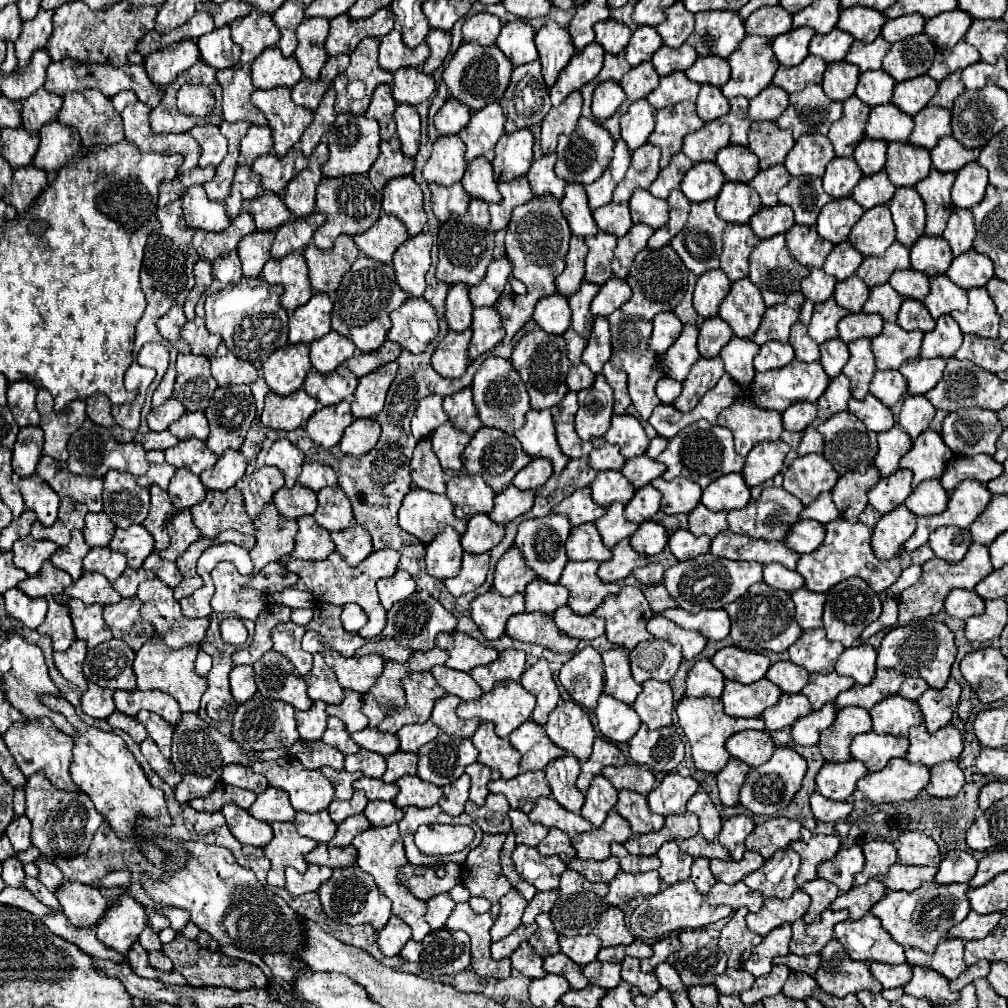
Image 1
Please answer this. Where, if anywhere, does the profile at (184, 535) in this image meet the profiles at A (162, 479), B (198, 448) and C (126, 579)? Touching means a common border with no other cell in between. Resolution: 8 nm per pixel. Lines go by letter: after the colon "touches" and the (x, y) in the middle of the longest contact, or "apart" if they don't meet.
A: apart
B: apart
C: apart

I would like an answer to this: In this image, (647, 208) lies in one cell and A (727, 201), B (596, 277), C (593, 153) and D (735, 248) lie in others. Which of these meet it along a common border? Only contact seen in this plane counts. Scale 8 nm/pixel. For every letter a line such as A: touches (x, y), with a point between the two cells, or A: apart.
A: apart
B: apart
C: apart
D: apart

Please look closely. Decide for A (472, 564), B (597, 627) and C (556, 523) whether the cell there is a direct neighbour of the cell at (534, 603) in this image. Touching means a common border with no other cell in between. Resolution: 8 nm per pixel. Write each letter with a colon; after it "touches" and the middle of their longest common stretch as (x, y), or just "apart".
A: apart
B: touches (559, 609)
C: touches (547, 581)

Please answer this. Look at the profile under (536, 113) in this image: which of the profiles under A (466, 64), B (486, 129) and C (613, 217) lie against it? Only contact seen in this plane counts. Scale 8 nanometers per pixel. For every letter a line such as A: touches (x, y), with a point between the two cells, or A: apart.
A: touches (507, 85)
B: touches (504, 115)
C: apart

